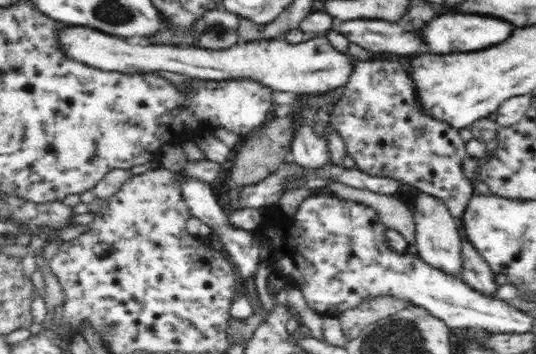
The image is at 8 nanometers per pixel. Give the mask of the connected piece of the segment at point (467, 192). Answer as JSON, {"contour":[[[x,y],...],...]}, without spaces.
{"contour":[[[357,58],[354,62],[352,73],[349,80],[343,87],[343,92],[339,99],[333,104],[331,108],[329,121],[330,126],[334,128],[341,136],[347,147],[348,156],[356,163],[357,169],[361,172],[372,176],[383,176],[384,178],[393,178],[399,180],[403,185],[411,185],[411,187],[417,187],[420,192],[435,196],[448,207],[450,214],[460,222],[463,218],[463,212],[469,204],[469,199],[473,196],[473,182],[469,181],[465,175],[463,175],[463,160],[467,158],[466,143],[462,140],[462,136],[457,128],[453,128],[450,124],[435,120],[432,116],[427,116],[421,109],[420,104],[416,101],[416,92],[414,82],[411,80],[410,74],[407,71],[406,61],[403,59],[397,59],[395,61],[390,60],[368,60],[360,61]]]}

